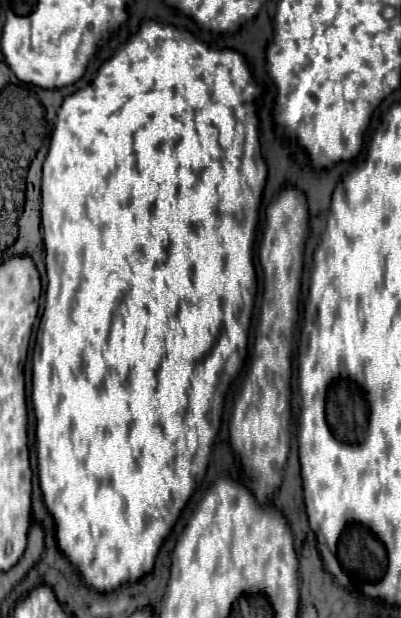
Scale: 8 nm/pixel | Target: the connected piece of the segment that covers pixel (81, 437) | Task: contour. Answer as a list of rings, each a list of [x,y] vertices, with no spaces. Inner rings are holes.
[[[150,21],[102,63],[90,87],[64,99],[54,123],[50,151],[42,171],[42,233],[48,287],[32,357],[36,459],[44,505],[54,521],[56,545],[76,567],[82,583],[96,593],[116,591],[126,583],[140,581],[152,571],[164,539],[194,493],[198,479],[206,471],[210,449],[216,431],[220,429],[224,393],[247,357],[247,331],[256,290],[252,241],[266,181],[266,165],[262,161],[254,115],[254,101],[258,95],[260,87],[254,83],[240,53],[230,49],[210,49],[188,31]],[[252,155],[254,169],[246,163],[246,159],[252,161]]]

